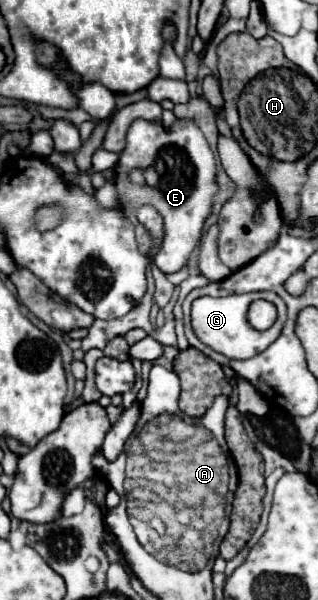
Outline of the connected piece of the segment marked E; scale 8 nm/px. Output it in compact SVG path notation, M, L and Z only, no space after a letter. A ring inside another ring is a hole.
M135 120L129 126L127 132L127 146L119 154L119 164L115 166L115 188L119 192L121 210L127 212L127 218L135 226L137 244L141 254L151 256L153 240L149 232L143 228L143 224L135 218L133 210L149 204L153 206L161 218L163 218L163 242L157 250L157 254L151 256L151 262L163 272L171 274L185 266L187 258L191 256L193 248L199 244L201 228L207 216L211 214L213 196L217 192L215 182L215 156L203 136L203 132L195 126L191 120L175 120L173 130L167 134L161 126L161 122L147 122L147 120ZM155 166L159 174L159 184L155 188L151 186L139 186L129 182L129 172L133 168L149 168Z

